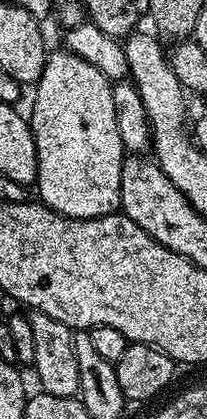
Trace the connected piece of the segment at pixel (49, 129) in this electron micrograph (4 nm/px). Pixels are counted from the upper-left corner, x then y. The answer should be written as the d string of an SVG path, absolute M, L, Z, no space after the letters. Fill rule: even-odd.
M67 50L59 51L49 51L40 80L34 85L36 97L32 100L30 115L38 150L38 174L34 191L40 195L37 196L39 203L63 216L79 220L110 216L120 207L120 179L126 155L122 134L118 134L118 118L114 114L113 81L108 80L106 74L98 70L98 66L90 66L86 58L78 58L78 54Z

